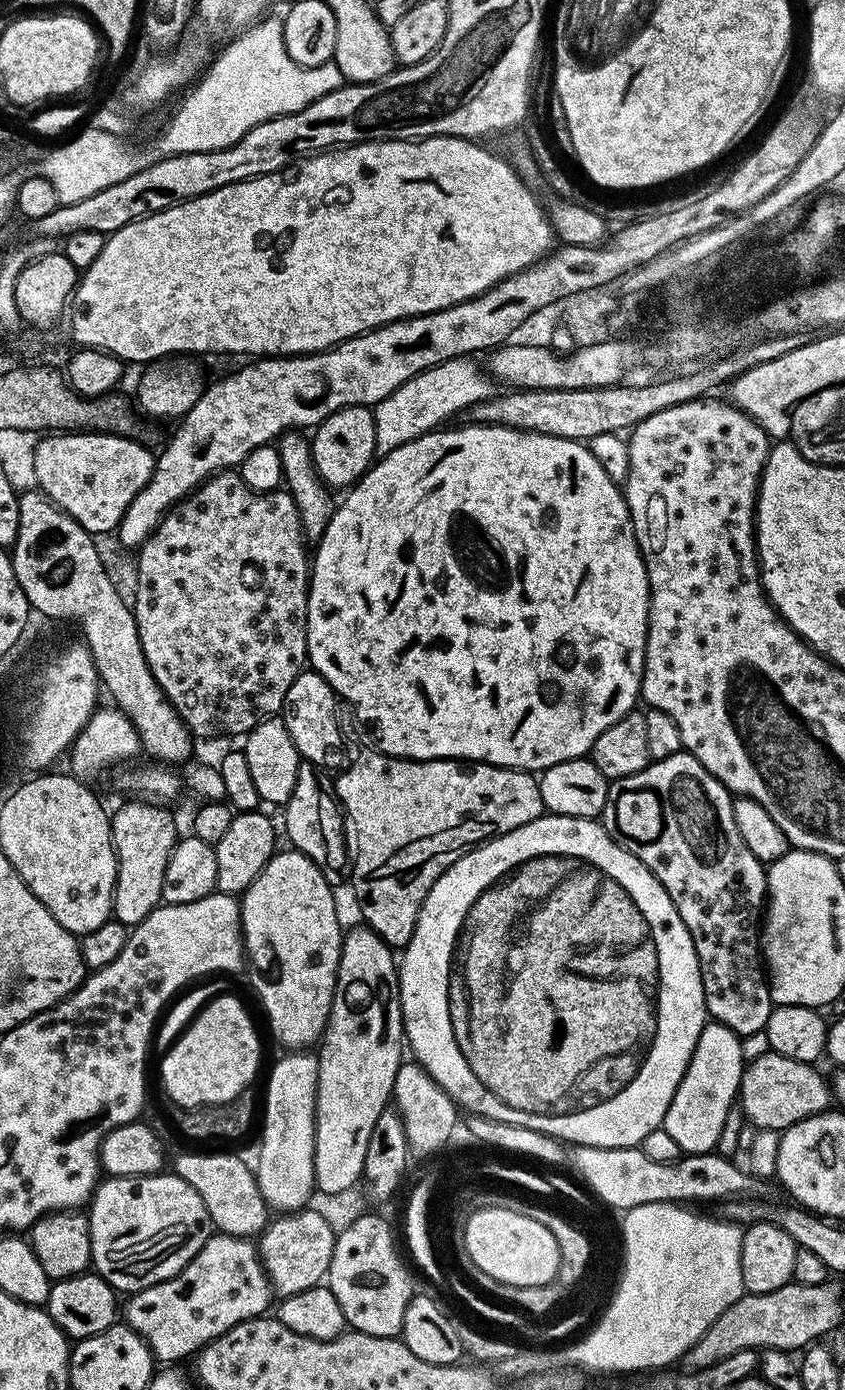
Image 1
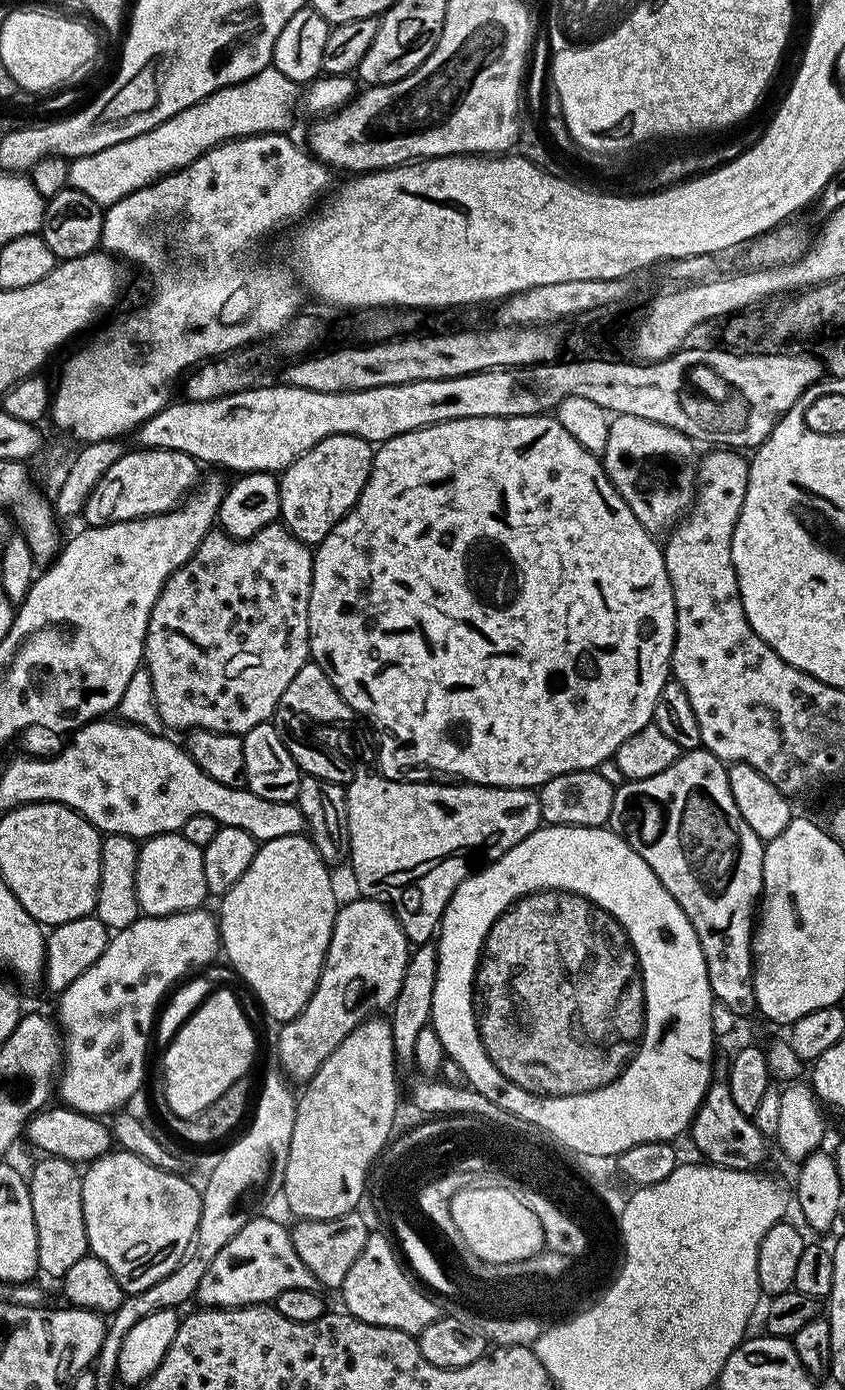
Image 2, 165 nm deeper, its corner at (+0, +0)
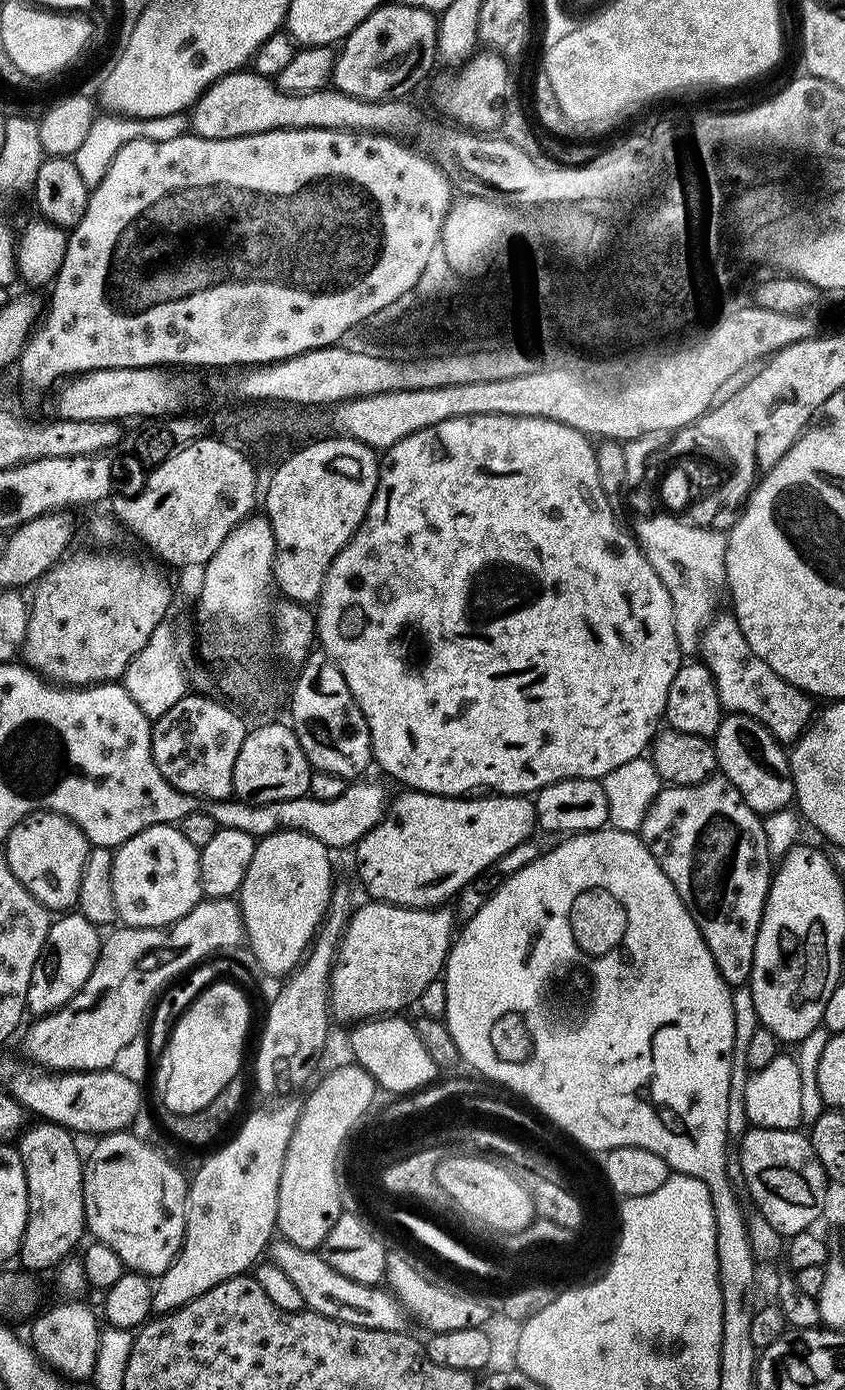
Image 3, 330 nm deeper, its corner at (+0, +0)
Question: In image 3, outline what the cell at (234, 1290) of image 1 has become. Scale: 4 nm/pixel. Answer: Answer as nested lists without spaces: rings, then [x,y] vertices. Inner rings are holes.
[[[276,1238],[270,1244],[270,1260],[286,1273],[290,1282],[294,1282],[298,1294],[302,1294],[305,1305],[311,1311],[359,1328],[381,1328],[383,1332],[394,1332],[405,1327],[405,1309],[391,1291],[371,1284],[359,1284],[346,1278],[346,1274],[338,1274],[334,1266],[330,1266],[320,1257],[319,1251],[294,1246],[289,1240]]]

